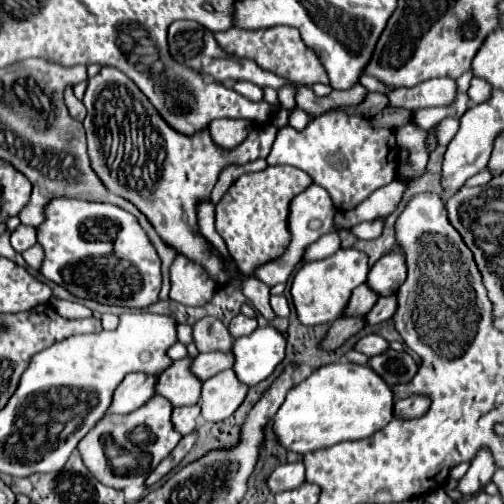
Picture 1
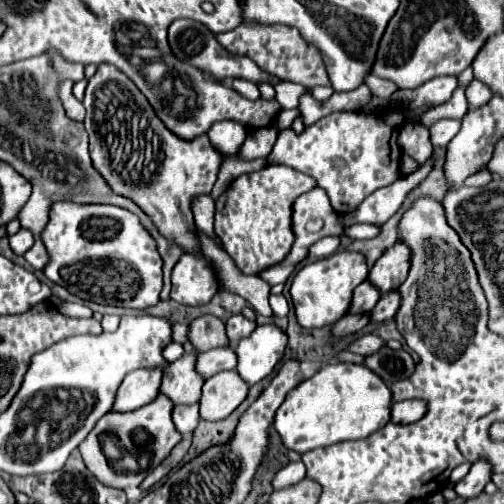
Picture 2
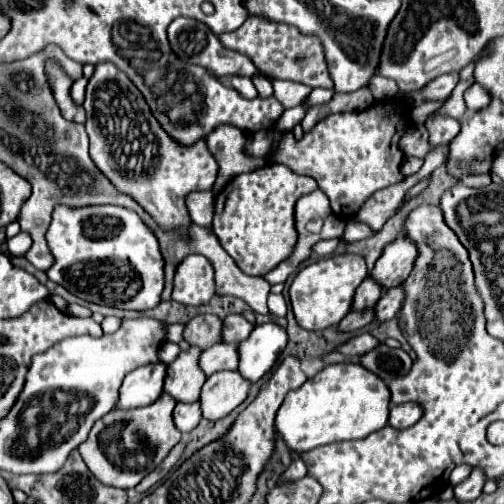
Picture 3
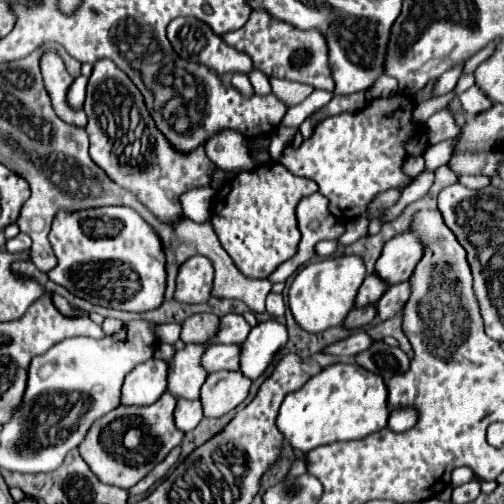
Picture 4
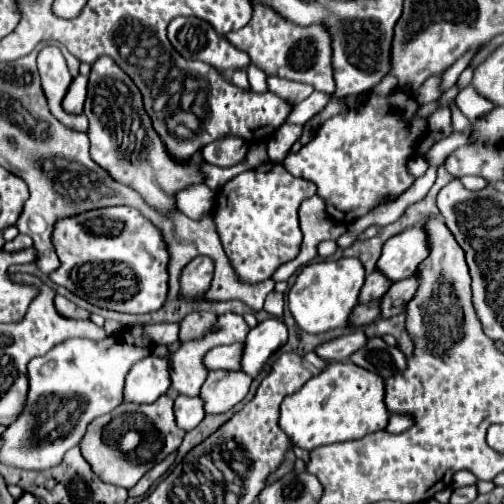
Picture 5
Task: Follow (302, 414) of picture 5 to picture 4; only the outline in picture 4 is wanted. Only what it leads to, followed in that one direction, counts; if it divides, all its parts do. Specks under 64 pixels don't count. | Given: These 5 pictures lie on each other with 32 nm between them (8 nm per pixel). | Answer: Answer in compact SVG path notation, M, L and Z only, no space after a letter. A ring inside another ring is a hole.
M330 364L316 376L312 376L300 390L290 392L278 412L276 426L284 434L284 440L300 452L310 452L318 446L332 444L332 442L342 442L342 440L360 440L366 438L372 432L378 432L386 426L388 422L388 388L380 376L374 372L364 370L358 364Z

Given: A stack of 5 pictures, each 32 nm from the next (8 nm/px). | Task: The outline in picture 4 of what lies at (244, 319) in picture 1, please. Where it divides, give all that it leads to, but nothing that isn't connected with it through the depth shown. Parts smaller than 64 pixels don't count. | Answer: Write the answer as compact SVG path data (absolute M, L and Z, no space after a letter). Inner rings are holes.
M240 314L220 318L220 330L210 344L242 344L250 332L250 324Z

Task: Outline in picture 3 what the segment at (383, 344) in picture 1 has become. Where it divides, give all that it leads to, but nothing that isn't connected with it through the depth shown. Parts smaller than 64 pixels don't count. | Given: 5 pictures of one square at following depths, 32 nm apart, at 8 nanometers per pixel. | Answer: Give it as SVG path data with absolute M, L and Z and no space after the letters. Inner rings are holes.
M360 334L360 336L352 338L350 342L346 342L344 346L340 346L338 352L350 354L350 356L356 356L356 354L362 356L362 354L366 354L366 352L378 348L378 346L380 346L380 340L378 338L374 338L372 334Z

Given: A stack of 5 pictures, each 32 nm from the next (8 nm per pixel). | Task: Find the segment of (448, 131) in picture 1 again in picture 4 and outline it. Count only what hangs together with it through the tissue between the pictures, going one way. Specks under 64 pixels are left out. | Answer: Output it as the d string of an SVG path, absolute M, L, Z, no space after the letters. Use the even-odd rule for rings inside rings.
M440 110L434 116L430 116L428 122L426 122L426 130L428 130L428 142L430 144L452 140L452 138L456 138L460 134L458 124L450 116L448 110Z

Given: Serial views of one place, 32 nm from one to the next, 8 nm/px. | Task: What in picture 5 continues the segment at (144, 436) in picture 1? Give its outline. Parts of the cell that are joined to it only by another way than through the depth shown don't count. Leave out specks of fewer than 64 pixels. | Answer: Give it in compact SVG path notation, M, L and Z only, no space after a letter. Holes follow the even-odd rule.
M170 394L160 396L154 404L120 404L108 416L92 422L84 440L80 442L80 452L90 464L92 472L114 486L132 488L148 470L162 462L170 452L174 452L184 438L184 430L176 428L174 422L174 398Z

